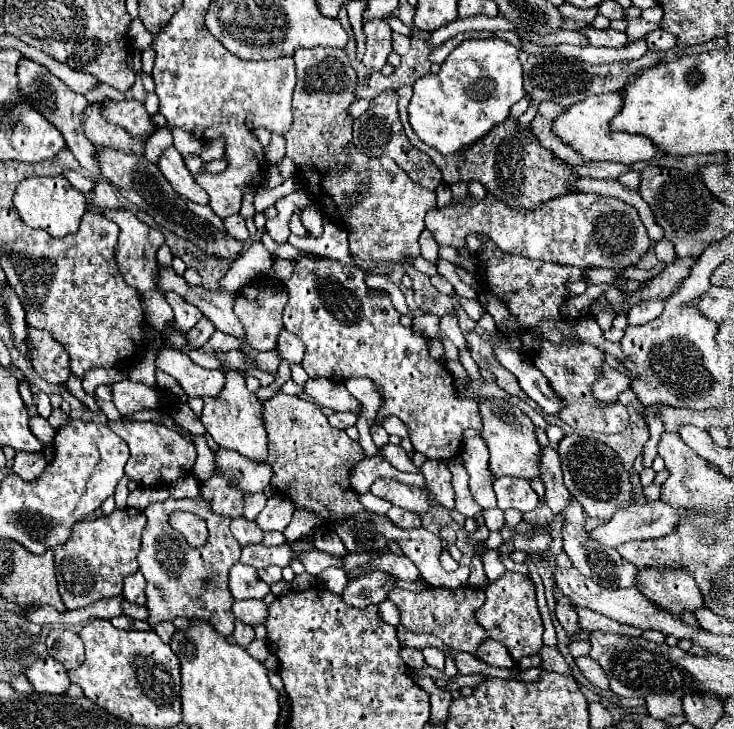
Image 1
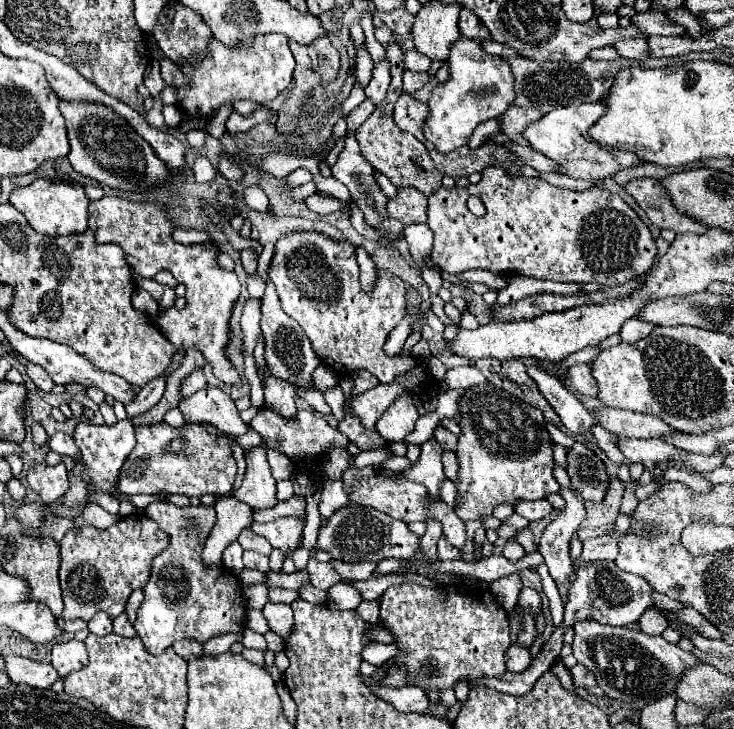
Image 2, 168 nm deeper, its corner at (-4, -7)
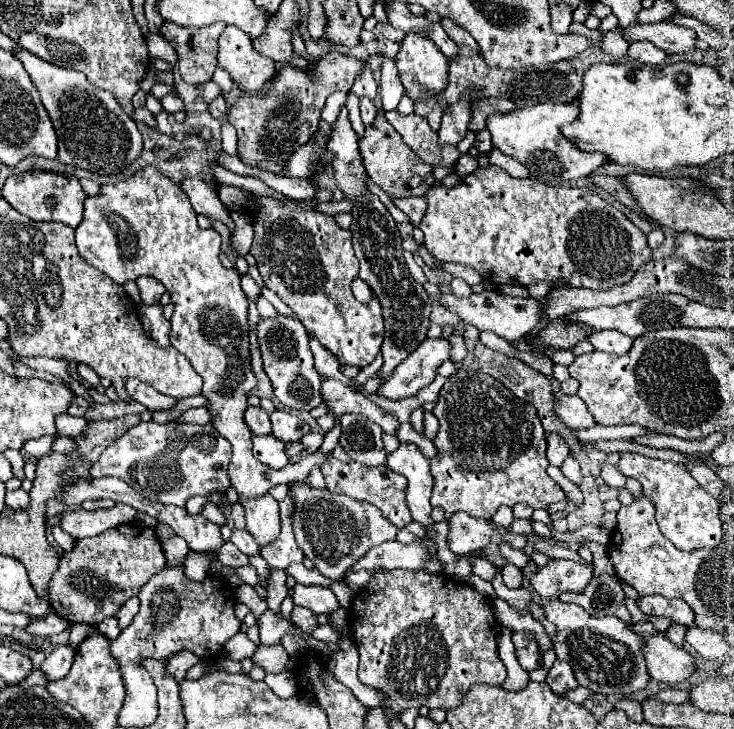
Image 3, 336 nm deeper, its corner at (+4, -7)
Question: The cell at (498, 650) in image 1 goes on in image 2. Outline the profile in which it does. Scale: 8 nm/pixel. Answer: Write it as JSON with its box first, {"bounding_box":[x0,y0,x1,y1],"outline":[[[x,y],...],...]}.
{"bounding_box":[506,644,532,672],"outline":[[[512,644],[506,652],[506,668],[510,672],[524,672],[532,662],[530,648],[524,648],[520,644]]]}

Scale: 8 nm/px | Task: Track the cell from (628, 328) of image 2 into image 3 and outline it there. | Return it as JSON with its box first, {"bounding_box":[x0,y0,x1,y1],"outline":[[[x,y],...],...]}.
{"bounding_box":[590,330,632,356],"outline":[[[604,330],[604,332],[594,332],[590,338],[590,344],[596,348],[596,350],[602,350],[602,352],[610,352],[610,354],[616,354],[616,356],[622,356],[626,354],[630,348],[632,348],[632,338],[618,332],[618,330]]]}

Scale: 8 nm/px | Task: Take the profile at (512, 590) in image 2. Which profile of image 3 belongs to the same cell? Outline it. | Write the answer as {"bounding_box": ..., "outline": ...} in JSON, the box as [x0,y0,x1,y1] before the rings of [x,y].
{"bounding_box":[502,562,524,588],"outline":[[[506,562],[502,566],[502,578],[504,578],[504,584],[508,588],[520,588],[522,586],[522,580],[524,580],[520,568],[516,568],[512,562]]]}

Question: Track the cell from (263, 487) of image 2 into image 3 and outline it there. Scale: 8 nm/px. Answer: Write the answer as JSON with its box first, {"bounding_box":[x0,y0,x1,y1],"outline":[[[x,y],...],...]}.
{"bounding_box":[238,494,280,546],"outline":[[[264,494],[260,498],[240,498],[238,500],[246,510],[246,530],[256,536],[258,544],[266,546],[280,534],[280,518],[278,518],[278,502]]]}

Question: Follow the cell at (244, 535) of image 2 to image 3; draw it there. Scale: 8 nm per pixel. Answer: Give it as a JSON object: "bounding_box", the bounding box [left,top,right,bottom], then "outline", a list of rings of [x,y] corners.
{"bounding_box":[230,530,260,556],"outline":[[[234,530],[230,542],[236,544],[236,546],[238,546],[244,554],[248,554],[248,556],[258,556],[258,554],[260,554],[260,544],[258,544],[256,538],[250,536],[246,530]]]}

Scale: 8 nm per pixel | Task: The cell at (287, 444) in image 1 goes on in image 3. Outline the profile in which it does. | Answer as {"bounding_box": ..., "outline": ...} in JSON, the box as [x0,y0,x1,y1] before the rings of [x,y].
{"bounding_box":[244,406,272,434],"outline":[[[248,406],[244,418],[246,418],[246,424],[250,426],[250,430],[252,430],[254,434],[264,434],[264,432],[270,432],[270,430],[272,430],[272,428],[270,428],[270,418],[268,418],[268,414],[266,414],[262,408],[252,408],[252,406]]]}

